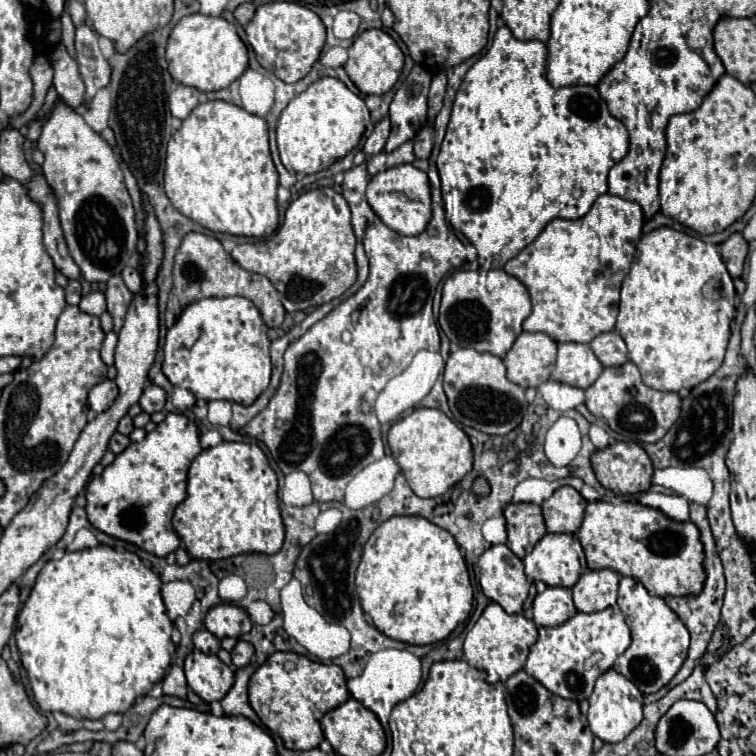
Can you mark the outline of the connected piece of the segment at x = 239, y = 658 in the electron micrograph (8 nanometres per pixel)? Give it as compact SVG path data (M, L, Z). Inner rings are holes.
M237 641L235 649L231 651L231 657L233 657L233 665L235 667L245 667L249 665L251 657L253 657L253 645L247 643L247 641Z

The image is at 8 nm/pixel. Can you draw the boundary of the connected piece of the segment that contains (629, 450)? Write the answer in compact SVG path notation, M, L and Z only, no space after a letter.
M617 441L613 445L609 445L607 449L595 451L591 457L593 463L593 471L599 479L599 483L605 489L611 489L617 495L635 495L635 493L645 493L651 487L651 479L653 479L653 463L649 459L649 455L637 445L637 443L625 443L625 441Z

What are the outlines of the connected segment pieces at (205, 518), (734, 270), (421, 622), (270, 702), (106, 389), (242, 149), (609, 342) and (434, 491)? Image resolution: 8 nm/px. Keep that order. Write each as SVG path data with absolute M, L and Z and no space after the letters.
M221 441L219 445L201 451L195 461L189 467L189 475L187 475L187 497L185 501L181 501L175 509L173 515L173 527L177 531L177 535L181 537L181 541L187 547L187 553L195 559L225 559L225 557L233 557L233 555L241 555L241 553L277 553L283 547L283 537L285 537L285 529L283 529L283 521L279 515L279 497L277 497L277 475L275 471L269 467L267 455L261 451L259 445L255 443L229 443L229 441Z
M733 233L725 243L721 243L721 257L727 265L731 277L739 277L743 271L743 263L747 257L747 241L741 233Z
M417 515L383 521L369 537L355 573L357 595L373 625L395 641L431 645L449 637L473 609L467 563L449 531Z
M273 653L249 679L249 703L255 709L257 717L261 719L261 723L273 731L279 733L285 747L291 751L303 751L303 749L315 749L319 747L319 743L323 741L323 731L321 731L321 717L343 705L349 699L349 691L347 691L347 679L343 675L343 669L339 665L325 665L325 663L317 663L311 661L303 655L297 653Z
M103 379L101 383L97 383L91 391L89 391L89 407L95 413L101 413L105 409L109 409L113 405L113 401L117 399L117 385L111 379Z
M227 101L199 103L169 139L165 193L185 217L213 233L267 237L279 225L279 176L269 153L267 121Z
M617 331L597 335L591 341L591 349L605 367L623 365L627 361L627 347L625 347L625 341L621 339L621 335Z
M419 407L407 417L391 425L387 433L391 455L401 467L409 487L419 497L439 497L459 483L473 467L473 451L469 437L441 409Z

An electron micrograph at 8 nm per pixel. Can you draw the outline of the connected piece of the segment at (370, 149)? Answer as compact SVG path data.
M383 117L383 119L375 125L375 131L367 137L367 141L365 141L365 145L363 145L363 151L365 151L367 155L377 155L377 153L381 153L381 149L383 149L383 145L385 145L387 137L389 137L389 117Z

